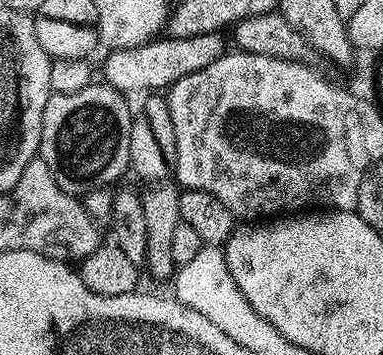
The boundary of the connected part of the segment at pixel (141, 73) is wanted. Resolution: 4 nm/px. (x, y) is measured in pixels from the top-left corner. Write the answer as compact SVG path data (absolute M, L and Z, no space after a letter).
M208 32L204 35L187 37L161 37L139 46L110 50L103 63L104 82L126 95L137 91L151 93L163 91L186 75L209 67L227 51L222 32Z

